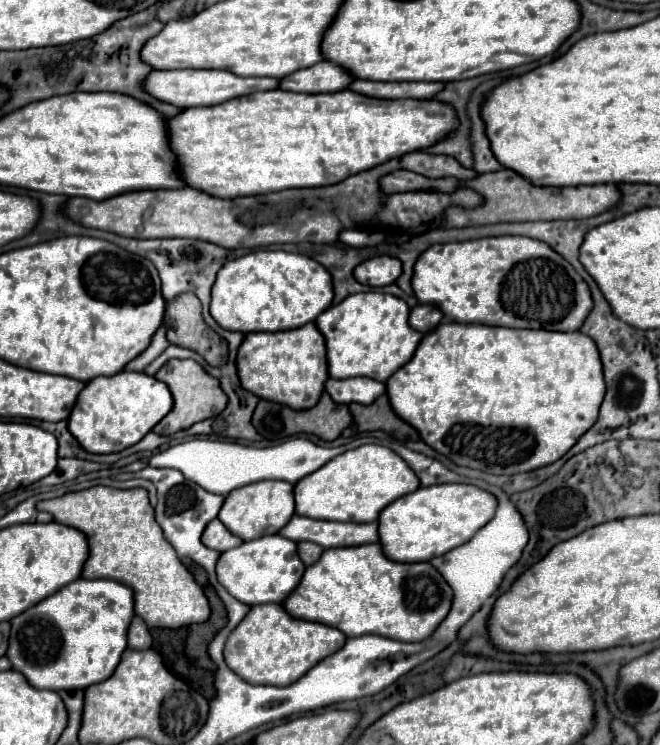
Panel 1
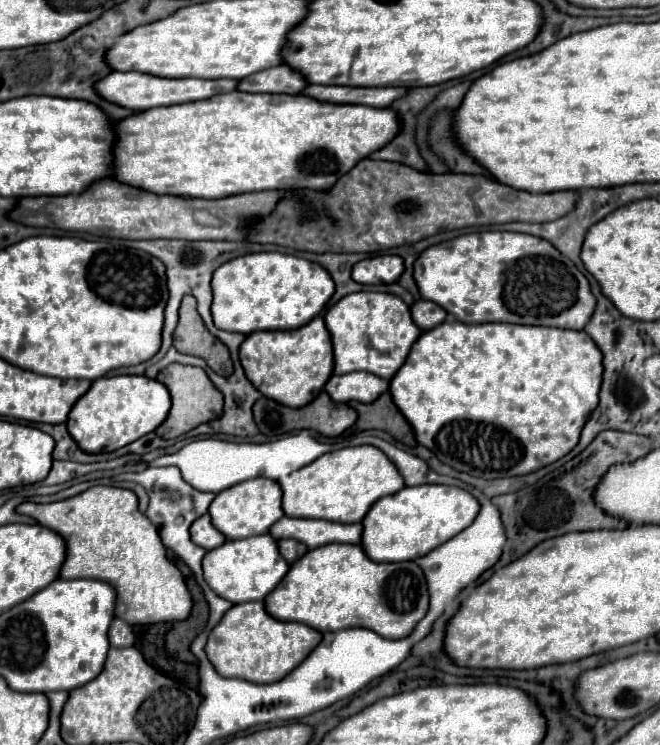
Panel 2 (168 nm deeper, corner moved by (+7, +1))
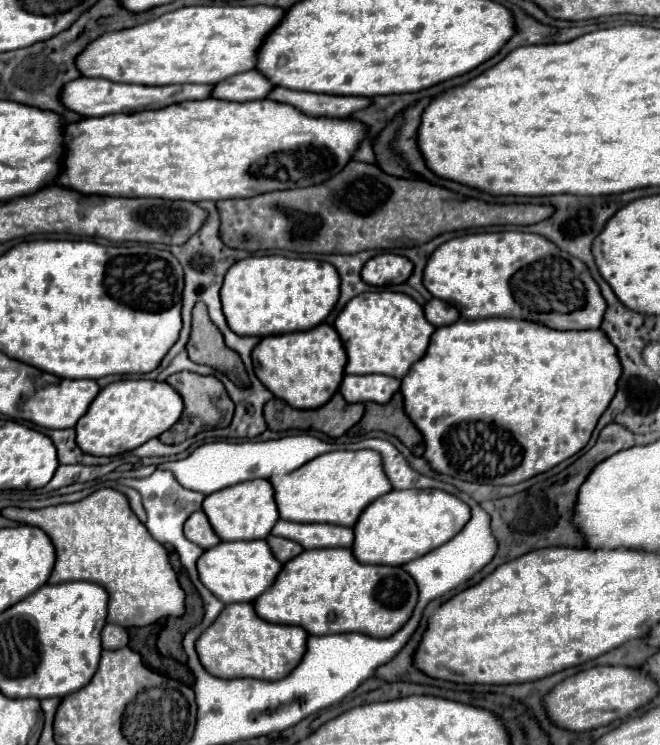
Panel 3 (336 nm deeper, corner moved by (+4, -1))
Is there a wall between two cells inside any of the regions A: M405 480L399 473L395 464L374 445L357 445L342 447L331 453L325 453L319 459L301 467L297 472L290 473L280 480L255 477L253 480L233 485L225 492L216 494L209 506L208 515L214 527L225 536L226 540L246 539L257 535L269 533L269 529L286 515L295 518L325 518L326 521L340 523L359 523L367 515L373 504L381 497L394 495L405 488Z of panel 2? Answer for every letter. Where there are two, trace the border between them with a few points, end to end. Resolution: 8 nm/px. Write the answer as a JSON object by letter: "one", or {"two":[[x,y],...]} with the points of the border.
{"A":{"two":[[278,481],[282,491],[281,506],[287,514]]}}

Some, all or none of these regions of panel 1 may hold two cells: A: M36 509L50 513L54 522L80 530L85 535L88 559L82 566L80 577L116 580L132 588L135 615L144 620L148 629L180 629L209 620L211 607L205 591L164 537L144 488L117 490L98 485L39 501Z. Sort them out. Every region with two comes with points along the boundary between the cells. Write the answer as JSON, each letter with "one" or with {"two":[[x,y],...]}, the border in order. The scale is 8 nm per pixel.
{"A":"one"}

